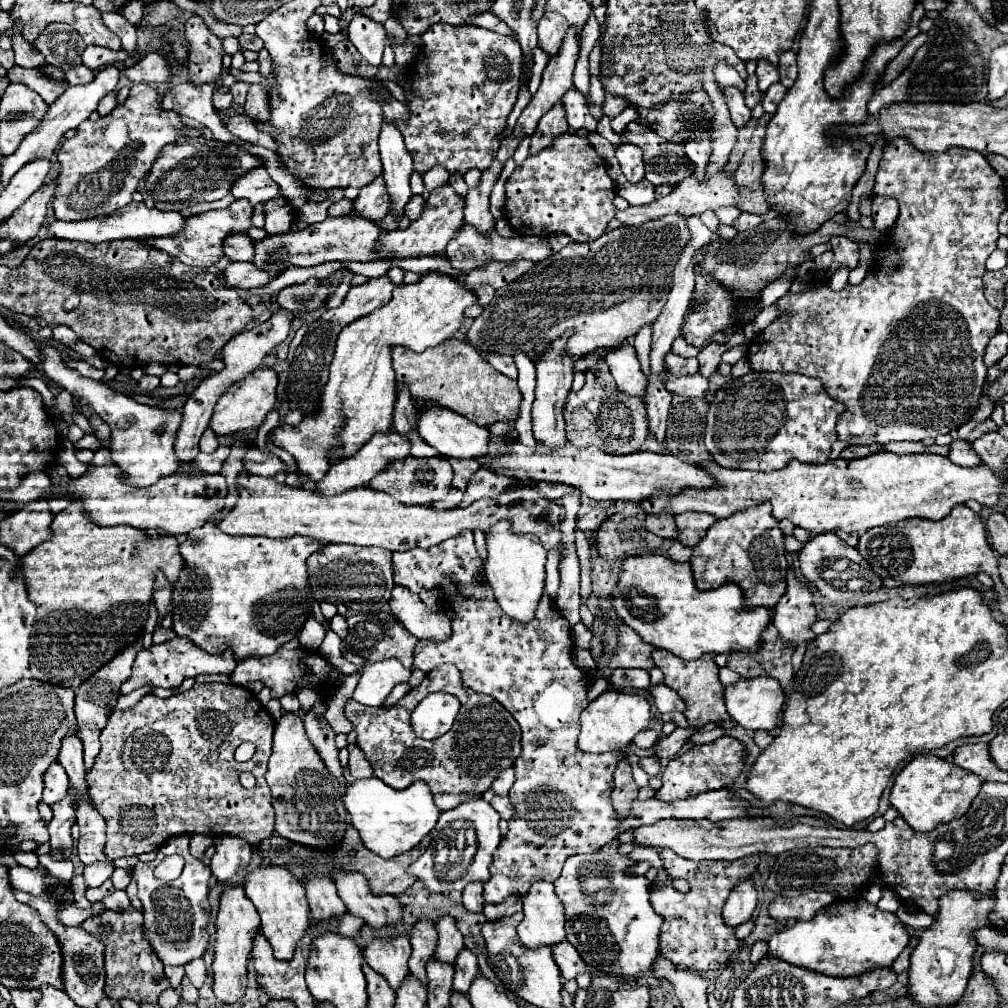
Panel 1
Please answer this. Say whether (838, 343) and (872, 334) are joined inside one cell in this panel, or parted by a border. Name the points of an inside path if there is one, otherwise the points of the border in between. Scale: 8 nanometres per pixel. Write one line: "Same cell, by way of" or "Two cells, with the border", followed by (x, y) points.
Same cell, by way of (859, 350)

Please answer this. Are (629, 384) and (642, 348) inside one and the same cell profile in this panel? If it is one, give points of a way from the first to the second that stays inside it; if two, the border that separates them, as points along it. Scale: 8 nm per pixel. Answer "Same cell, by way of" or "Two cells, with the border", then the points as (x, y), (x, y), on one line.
Two cells, with the border (630, 342), (632, 346), (634, 346), (635, 348), (636, 356), (641, 366), (641, 371), (643, 371), (643, 373), (648, 378)

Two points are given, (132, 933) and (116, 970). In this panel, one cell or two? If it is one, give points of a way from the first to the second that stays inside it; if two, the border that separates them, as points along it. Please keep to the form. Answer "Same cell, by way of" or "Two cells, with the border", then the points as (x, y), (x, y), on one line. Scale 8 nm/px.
Same cell, by way of (117, 949)

